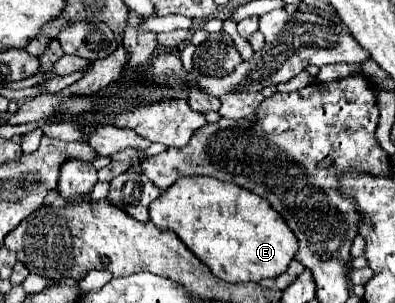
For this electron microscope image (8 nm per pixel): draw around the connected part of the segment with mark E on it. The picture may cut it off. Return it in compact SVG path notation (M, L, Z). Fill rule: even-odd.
M183 176L149 204L149 216L157 228L173 230L183 244L225 282L259 282L263 278L275 278L287 270L297 252L295 234L267 200L239 188L237 184L221 182L211 176Z

